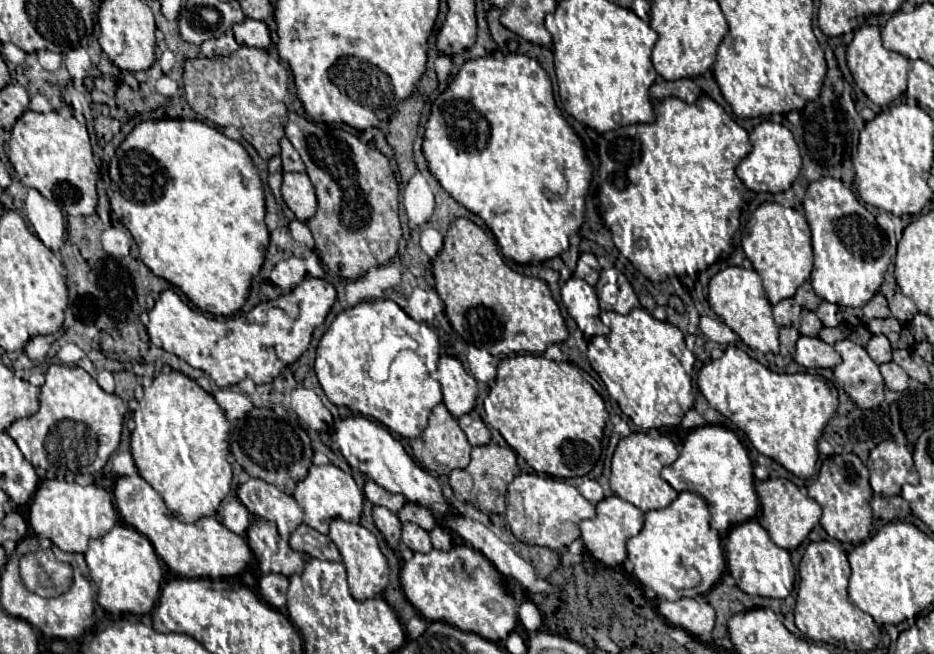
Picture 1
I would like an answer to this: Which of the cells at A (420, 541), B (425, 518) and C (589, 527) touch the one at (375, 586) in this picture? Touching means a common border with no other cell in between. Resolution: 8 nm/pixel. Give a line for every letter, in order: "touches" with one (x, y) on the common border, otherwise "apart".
A: apart
B: apart
C: apart

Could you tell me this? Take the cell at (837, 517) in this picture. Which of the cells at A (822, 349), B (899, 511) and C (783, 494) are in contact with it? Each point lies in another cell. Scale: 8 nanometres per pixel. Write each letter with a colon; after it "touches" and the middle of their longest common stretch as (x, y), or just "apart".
A: apart
B: touches (871, 507)
C: touches (817, 504)

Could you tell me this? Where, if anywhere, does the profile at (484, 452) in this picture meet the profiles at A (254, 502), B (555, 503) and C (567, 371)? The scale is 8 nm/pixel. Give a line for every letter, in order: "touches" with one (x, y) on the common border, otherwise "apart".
A: apart
B: touches (506, 493)
C: touches (513, 450)

